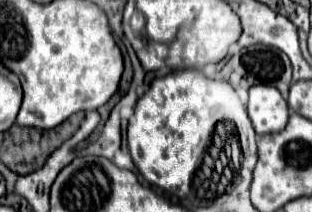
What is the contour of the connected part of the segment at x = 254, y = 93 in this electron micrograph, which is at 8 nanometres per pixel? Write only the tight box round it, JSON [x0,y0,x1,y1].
[249,86,289,134]

